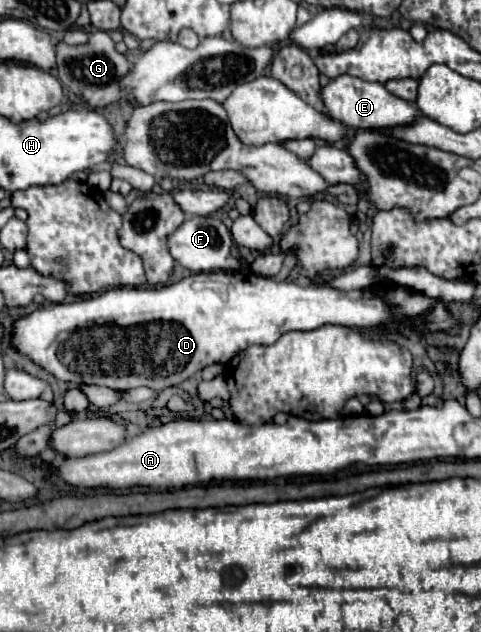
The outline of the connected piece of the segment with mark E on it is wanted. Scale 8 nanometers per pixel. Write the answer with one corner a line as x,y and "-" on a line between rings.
342,74
340,78
330,80
320,90
320,98
326,106
326,112
334,120
344,122
346,126
352,126
352,128
392,128
398,124
410,124
412,120
420,116
420,110
414,104
390,94
382,84
366,82
362,78
348,76
348,74

